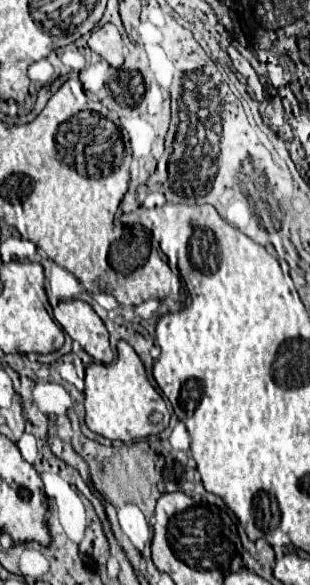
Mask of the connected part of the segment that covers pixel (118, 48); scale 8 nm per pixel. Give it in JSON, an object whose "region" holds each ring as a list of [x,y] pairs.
{"region":[[[105,23],[95,29],[89,37],[89,47],[97,55],[101,55],[111,67],[123,65],[123,39],[113,23]]]}

